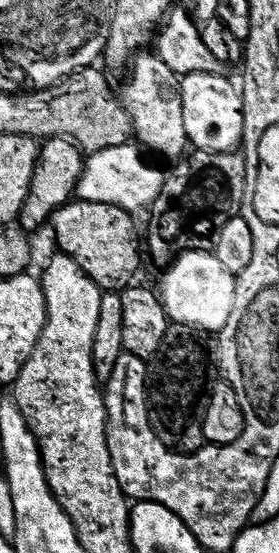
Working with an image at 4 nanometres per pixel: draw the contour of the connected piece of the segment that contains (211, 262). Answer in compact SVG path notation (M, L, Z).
M187 251L165 271L168 272L164 275L164 284L158 287L158 294L164 300L169 320L173 324L199 329L201 332L223 331L234 309L237 276L222 269L222 261L207 251Z

